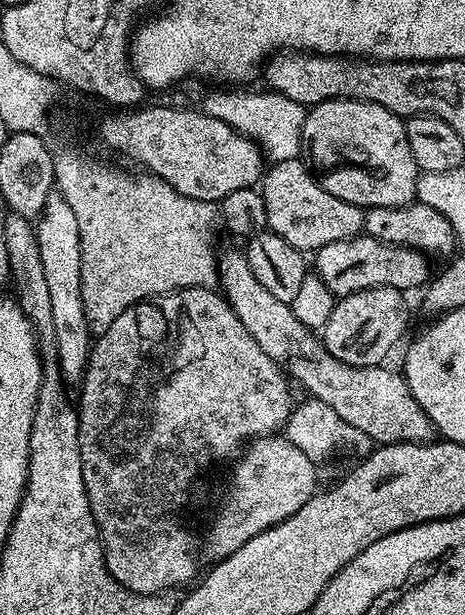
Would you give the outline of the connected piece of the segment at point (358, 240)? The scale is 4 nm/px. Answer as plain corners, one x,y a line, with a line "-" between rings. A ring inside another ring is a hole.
360,234
350,236
341,242
329,242
329,246
321,246
314,253
314,275
329,286
336,298
342,298
373,286
389,286
400,290
407,288
422,289
428,283
427,260
424,253
415,248
400,248
398,244
386,244
377,238

